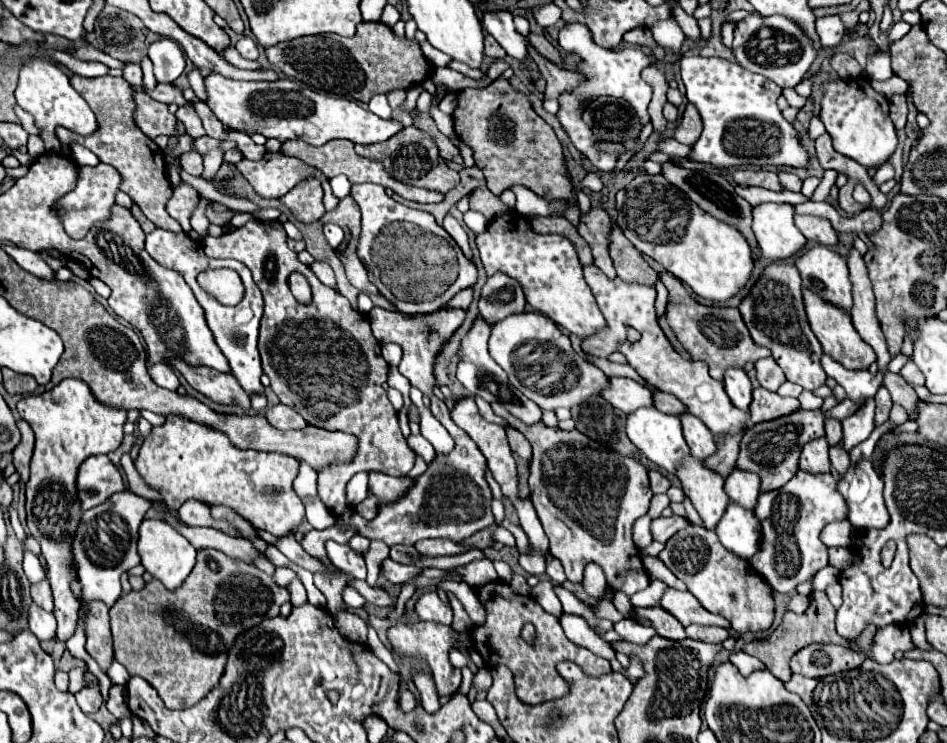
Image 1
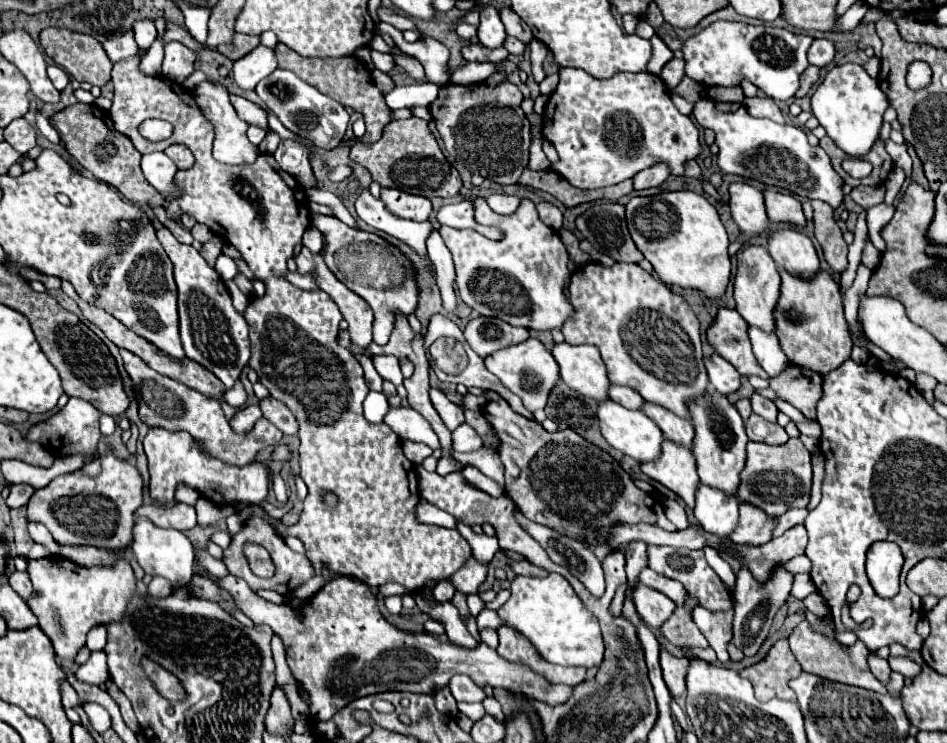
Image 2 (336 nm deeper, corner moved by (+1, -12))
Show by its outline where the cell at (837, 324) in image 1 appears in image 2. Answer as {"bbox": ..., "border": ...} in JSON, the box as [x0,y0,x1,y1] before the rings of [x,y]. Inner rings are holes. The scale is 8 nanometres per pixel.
{"bbox":[775,268,853,376],"border":[[[779,268],[779,272],[783,280],[779,306],[775,308],[775,334],[779,338],[779,344],[793,364],[825,376],[829,370],[839,368],[849,358],[853,348],[847,320],[843,316],[839,284],[827,272],[819,272],[811,280],[791,276],[783,268]]]}

